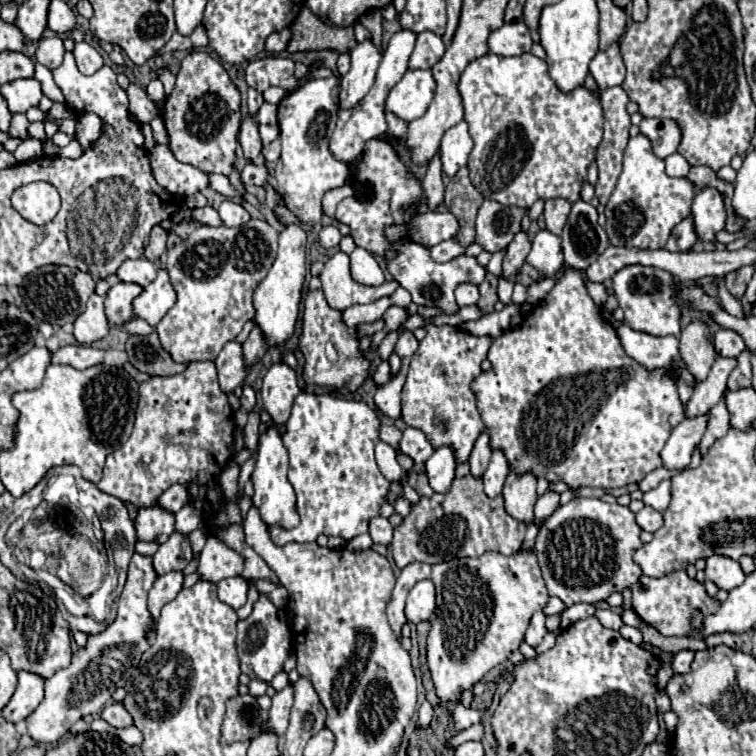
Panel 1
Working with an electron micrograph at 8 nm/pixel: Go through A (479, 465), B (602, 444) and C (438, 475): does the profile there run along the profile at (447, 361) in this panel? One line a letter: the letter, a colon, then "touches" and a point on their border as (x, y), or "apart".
A: touches (473, 445)
B: touches (475, 401)
C: touches (452, 451)

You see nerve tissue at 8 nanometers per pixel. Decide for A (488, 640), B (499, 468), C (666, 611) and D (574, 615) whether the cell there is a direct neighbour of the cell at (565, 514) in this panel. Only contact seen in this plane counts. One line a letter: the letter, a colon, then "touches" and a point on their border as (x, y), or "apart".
A: touches (541, 573)
B: apart
C: touches (637, 580)
D: touches (580, 602)

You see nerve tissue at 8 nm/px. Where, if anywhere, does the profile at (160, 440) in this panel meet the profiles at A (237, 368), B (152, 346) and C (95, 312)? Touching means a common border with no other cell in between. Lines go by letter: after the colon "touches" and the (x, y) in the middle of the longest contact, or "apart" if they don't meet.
A: touches (217, 378)
B: touches (169, 375)
C: apart

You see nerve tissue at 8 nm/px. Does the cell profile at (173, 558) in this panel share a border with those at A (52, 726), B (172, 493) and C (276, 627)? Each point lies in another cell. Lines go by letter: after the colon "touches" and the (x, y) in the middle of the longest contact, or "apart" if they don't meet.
A: touches (153, 567)
B: apart
C: apart

